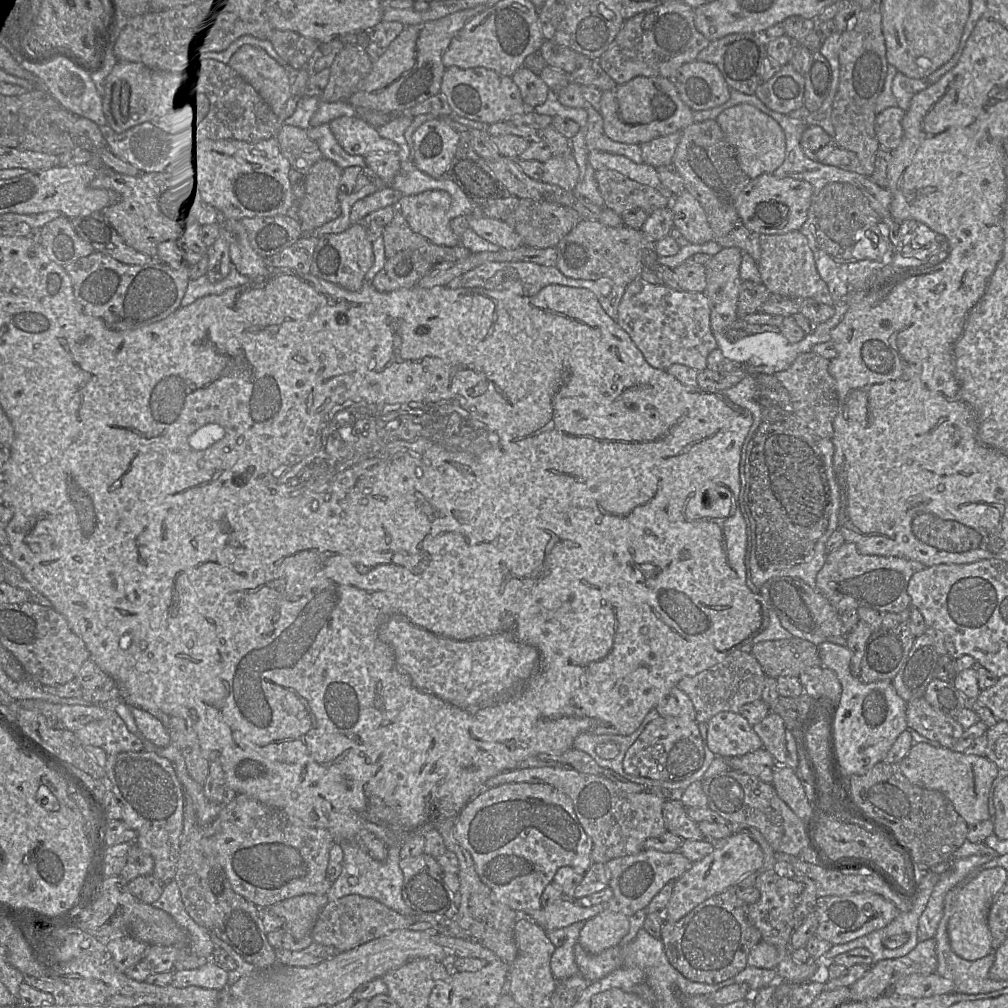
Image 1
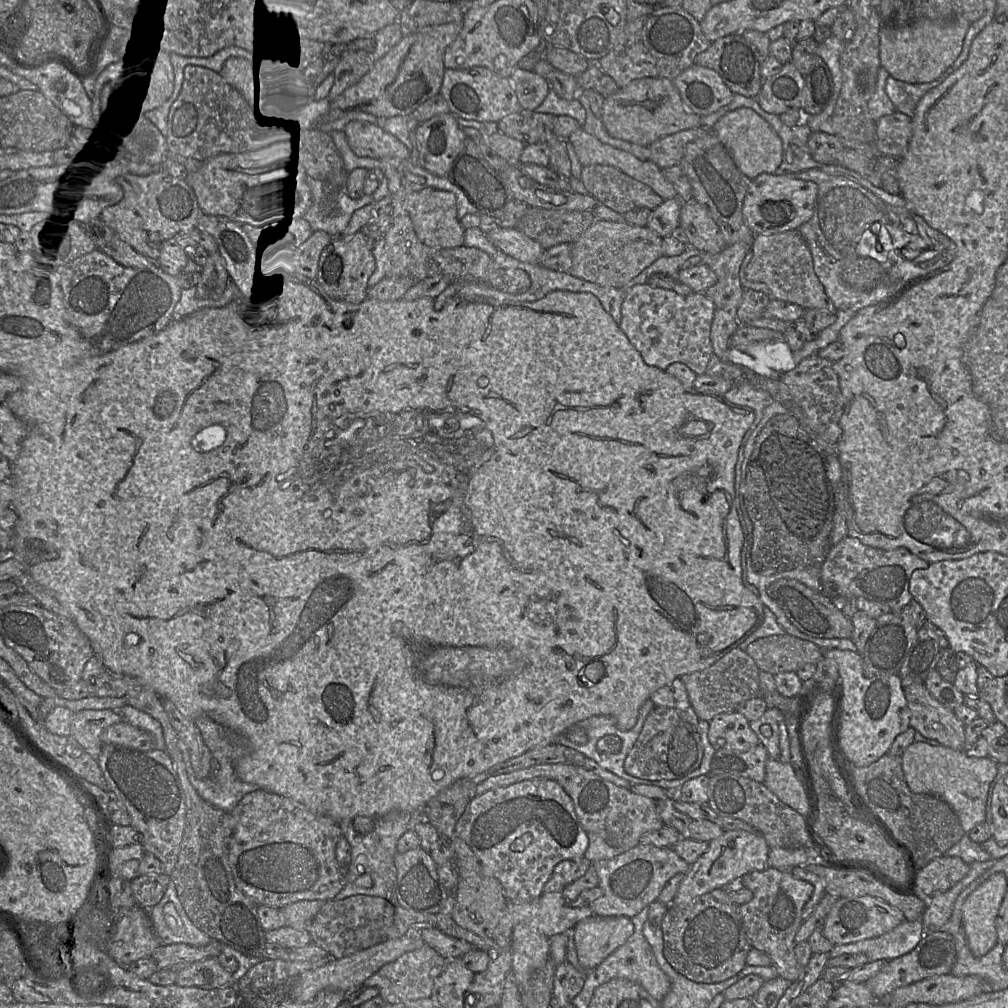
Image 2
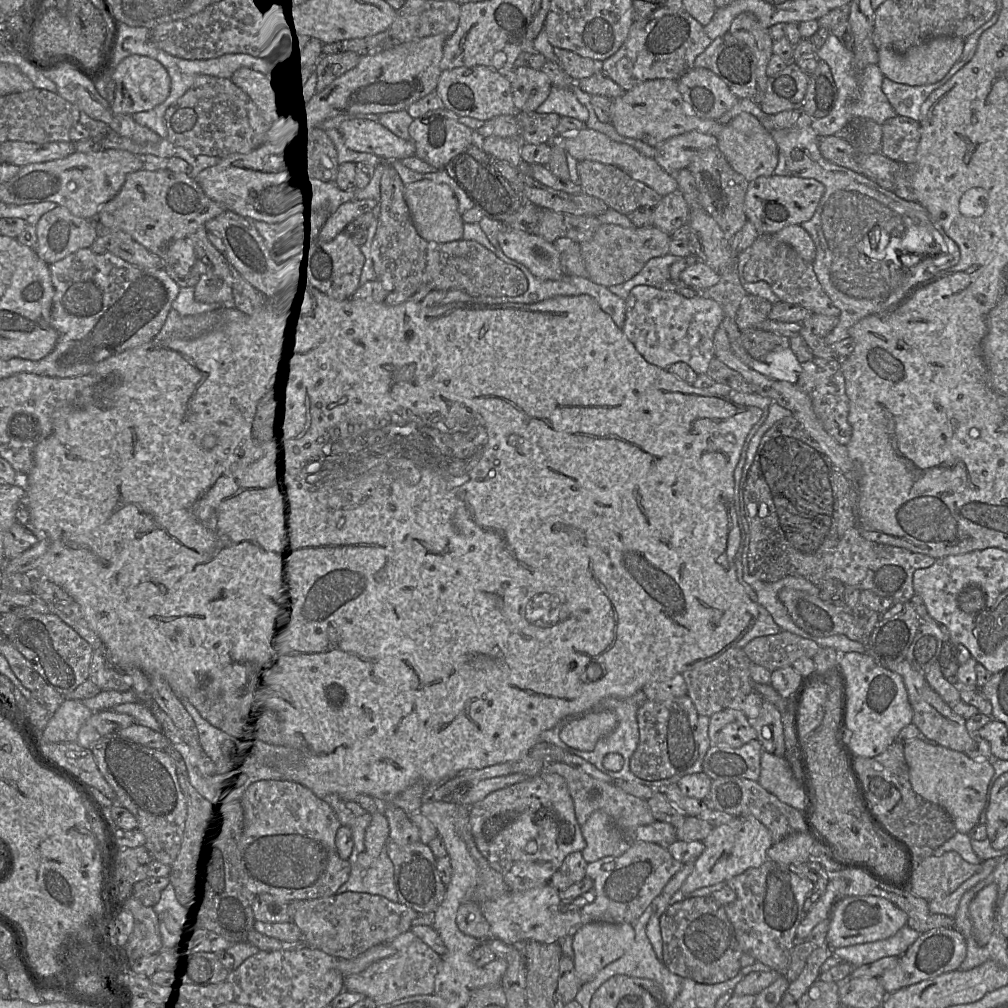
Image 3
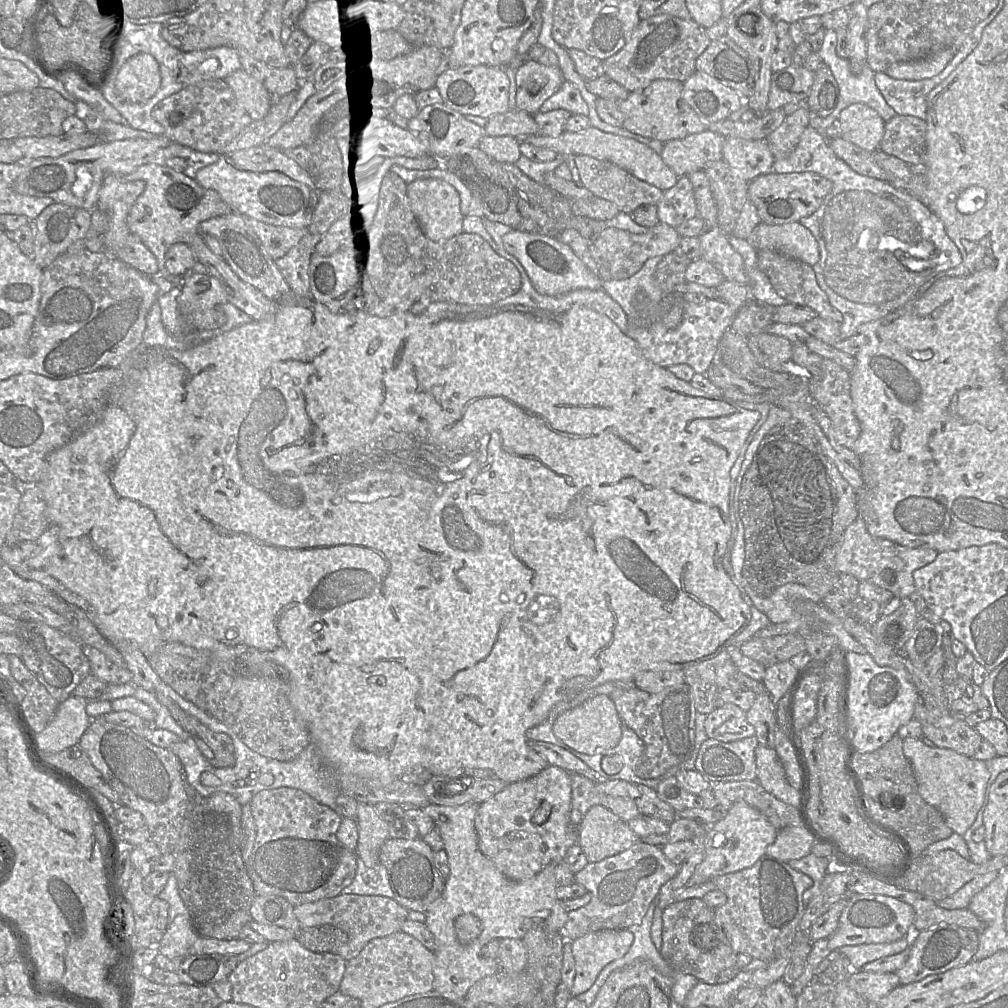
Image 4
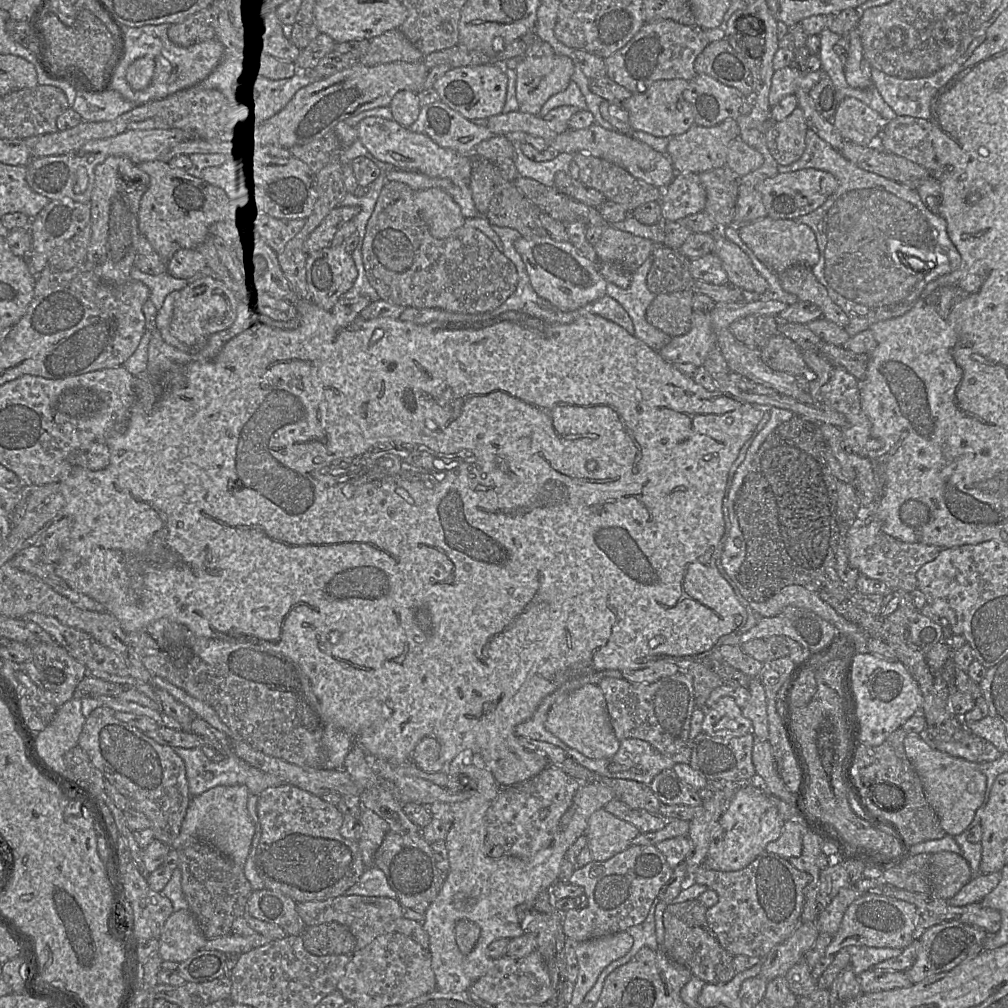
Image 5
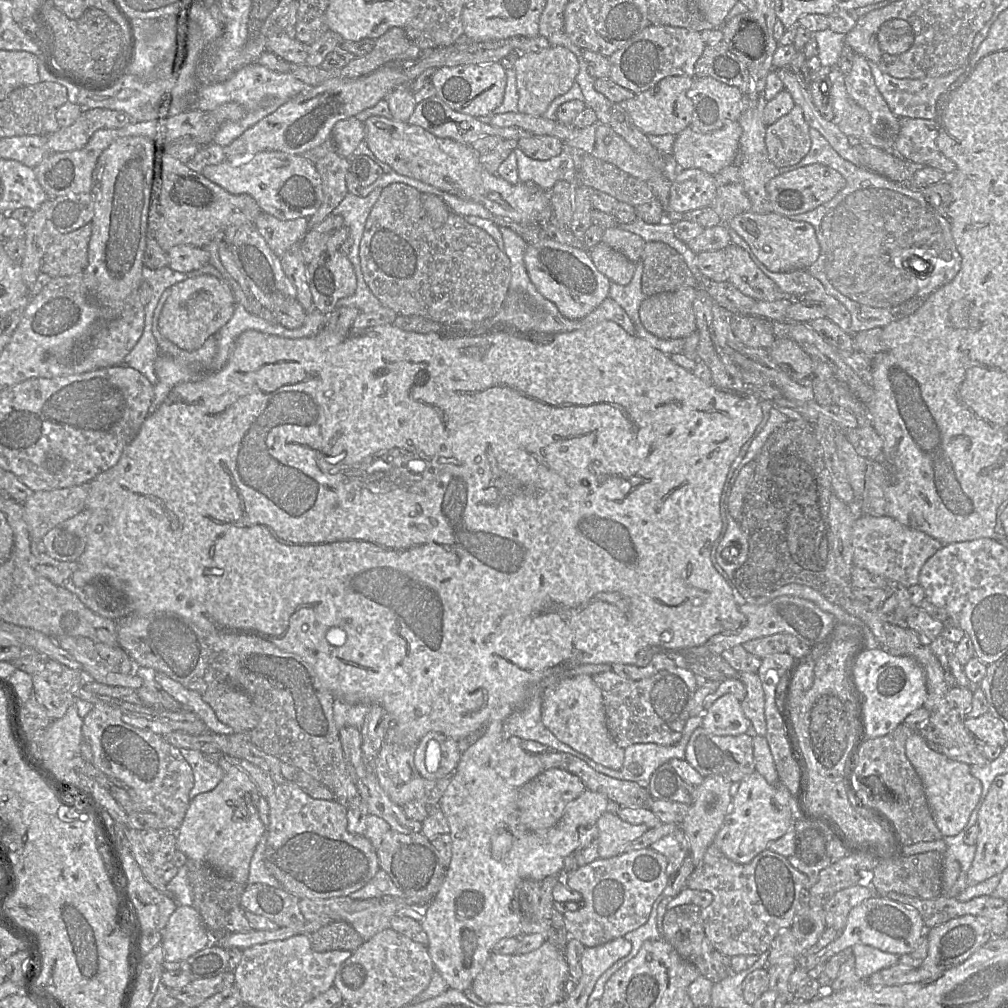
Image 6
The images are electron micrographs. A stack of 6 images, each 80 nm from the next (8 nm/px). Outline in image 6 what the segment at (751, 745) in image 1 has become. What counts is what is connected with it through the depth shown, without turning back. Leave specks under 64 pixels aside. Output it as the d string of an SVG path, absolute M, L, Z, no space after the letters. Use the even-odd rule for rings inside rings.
M732 694L722 695L702 716L703 728L719 736L740 735L752 725L743 713L741 701Z

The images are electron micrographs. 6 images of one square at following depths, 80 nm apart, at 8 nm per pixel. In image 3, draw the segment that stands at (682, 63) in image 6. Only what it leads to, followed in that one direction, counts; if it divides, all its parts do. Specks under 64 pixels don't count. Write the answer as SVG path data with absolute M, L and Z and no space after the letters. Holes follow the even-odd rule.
M660 10L634 21L622 46L599 63L600 70L624 91L647 80L678 80L694 67L696 57L711 42L704 33L704 27L685 10Z

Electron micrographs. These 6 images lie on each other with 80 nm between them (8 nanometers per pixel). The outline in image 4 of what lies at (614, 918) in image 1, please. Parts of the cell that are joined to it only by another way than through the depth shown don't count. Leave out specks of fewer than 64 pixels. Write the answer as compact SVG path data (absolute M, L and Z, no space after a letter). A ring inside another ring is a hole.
M628 929L600 930L572 941L576 975L572 997L586 992L600 971L610 962L623 957L630 949L634 935Z

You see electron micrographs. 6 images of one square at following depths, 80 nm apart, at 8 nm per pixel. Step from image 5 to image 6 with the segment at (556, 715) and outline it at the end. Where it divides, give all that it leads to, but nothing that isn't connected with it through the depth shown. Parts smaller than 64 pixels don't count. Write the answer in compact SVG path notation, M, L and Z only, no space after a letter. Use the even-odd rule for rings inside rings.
M577 675L545 688L541 718L544 726L561 742L605 767L622 768L624 749L617 745L608 731L602 692L591 676Z

